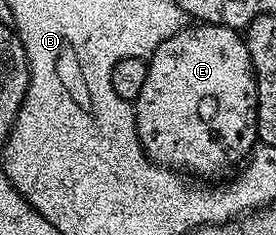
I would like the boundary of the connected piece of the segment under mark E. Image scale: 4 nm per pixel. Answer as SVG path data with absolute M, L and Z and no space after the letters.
M189 24L171 36L171 40L163 40L147 61L147 80L135 103L137 135L146 156L159 166L168 166L170 170L186 170L190 175L209 178L205 180L216 179L213 178L216 174L228 175L234 168L240 167L259 142L257 77L253 75L244 37L229 26Z

